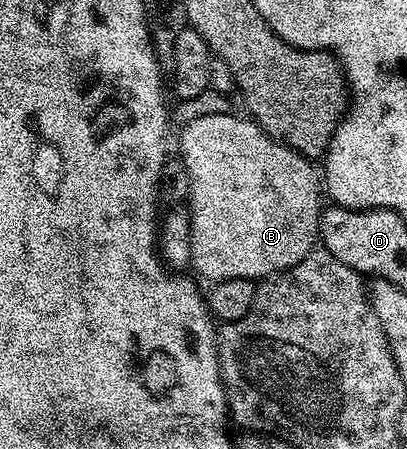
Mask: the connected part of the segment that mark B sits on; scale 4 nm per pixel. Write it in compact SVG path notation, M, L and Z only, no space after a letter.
M229 111L204 114L185 123L182 128L180 155L190 172L190 263L193 271L198 271L209 282L232 278L258 282L279 272L287 272L314 251L319 239L318 218L324 211L320 176L314 173L310 165L313 163L307 157L300 155L295 148L273 140L252 118L232 115Z

